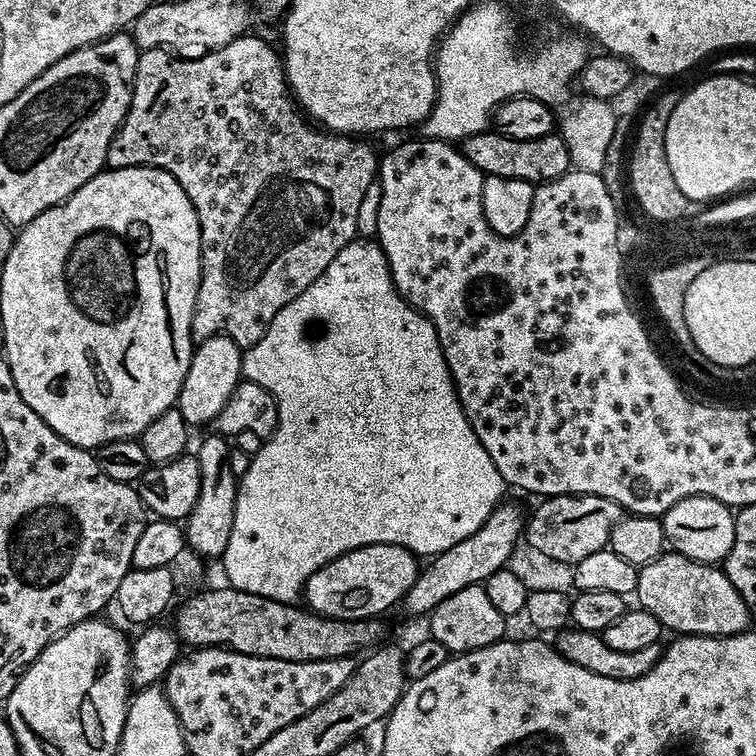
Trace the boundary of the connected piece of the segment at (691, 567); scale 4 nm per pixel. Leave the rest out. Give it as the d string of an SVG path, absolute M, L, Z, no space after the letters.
M665 551L654 562L643 565L638 571L638 582L634 593L639 607L658 618L658 622L672 634L686 636L733 636L749 631L748 607L734 590L723 567L700 564L686 558L681 552Z

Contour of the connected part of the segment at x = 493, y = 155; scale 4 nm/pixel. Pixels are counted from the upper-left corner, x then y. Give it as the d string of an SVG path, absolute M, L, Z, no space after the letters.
M485 130L468 136L462 142L464 157L481 172L502 178L522 178L534 185L545 184L548 180L566 174L573 167L572 159L563 136L553 134L542 138L510 138L495 130Z

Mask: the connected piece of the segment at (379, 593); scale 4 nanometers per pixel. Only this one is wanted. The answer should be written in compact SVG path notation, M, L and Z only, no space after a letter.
M367 544L352 552L343 552L337 560L310 574L304 583L302 600L311 611L332 620L380 618L387 608L395 604L397 607L403 601L420 575L420 569L416 553L408 548L397 544Z

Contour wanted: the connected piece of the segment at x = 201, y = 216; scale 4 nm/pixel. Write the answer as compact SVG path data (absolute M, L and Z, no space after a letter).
M245 34L229 44L221 44L211 49L205 56L196 56L193 60L175 60L171 51L148 48L141 51L136 67L136 84L132 88L132 104L124 116L120 130L108 147L108 168L161 168L176 179L178 186L186 190L186 198L194 206L200 223L200 285L196 295L196 305L192 315L192 339L199 342L211 336L229 336L242 350L254 346L266 334L274 314L282 310L310 282L314 282L330 266L330 262L351 240L357 239L356 223L358 206L362 206L362 197L378 176L378 152L363 139L355 136L342 136L339 132L321 130L315 123L302 115L295 99L290 95L288 78L284 74L284 62L279 51L276 52L260 36Z

